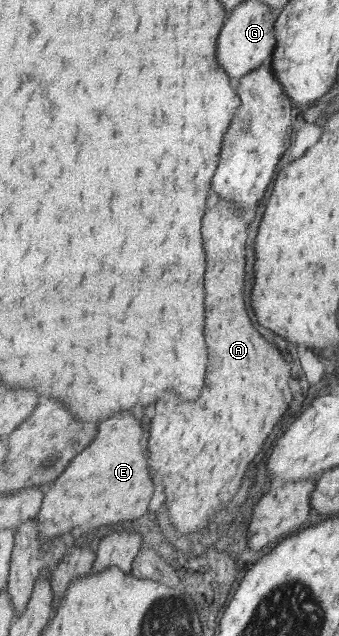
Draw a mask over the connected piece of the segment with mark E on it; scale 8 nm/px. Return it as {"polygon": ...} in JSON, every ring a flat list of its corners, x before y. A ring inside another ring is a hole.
{"polygon":[[134,412,114,414,110,420,100,424,100,434,92,446,72,460,72,466,52,482,48,489,50,492,46,493,37,517,44,550,49,550,46,544,53,538,70,532,72,528,80,528,82,533,88,534,96,527,144,517,150,508,154,482,142,440,144,426]]}

